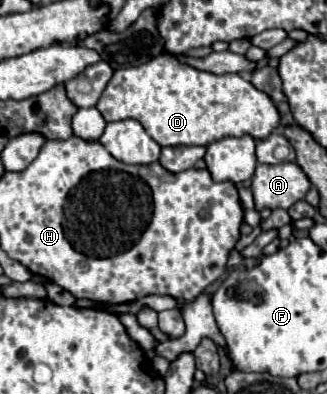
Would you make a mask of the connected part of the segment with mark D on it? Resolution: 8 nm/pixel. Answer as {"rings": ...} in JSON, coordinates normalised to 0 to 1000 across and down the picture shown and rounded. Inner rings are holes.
{"rings":[[[492,137],[419,173],[364,173],[352,178],[339,208],[327,213],[321,234],[297,259],[297,279],[327,310],[413,299],[450,330],[450,340],[486,371],[639,371],[657,355],[694,345],[743,345],[761,340],[780,355],[810,355],[847,320],[853,320],[853,284],[829,249],[786,228],[761,203],[731,188],[688,188],[664,193],[645,183],[615,183],[554,162],[523,137]]]}

